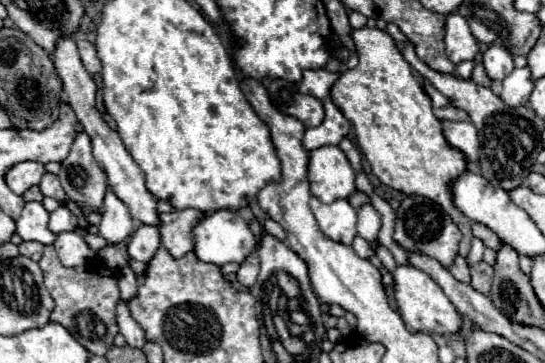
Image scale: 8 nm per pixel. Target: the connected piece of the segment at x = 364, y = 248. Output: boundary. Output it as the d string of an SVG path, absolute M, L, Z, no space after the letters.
M356 238L354 240L354 252L360 256L360 258L370 258L370 256L374 256L374 248L370 246L370 242L368 240L364 240L364 238Z

